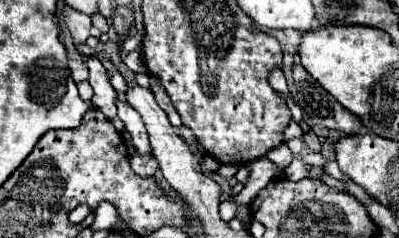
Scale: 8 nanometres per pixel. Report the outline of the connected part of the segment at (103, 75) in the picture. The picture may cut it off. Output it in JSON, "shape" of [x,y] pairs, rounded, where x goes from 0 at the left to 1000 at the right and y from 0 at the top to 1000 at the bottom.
{"shape":[[[223,248],[218,256],[218,282],[223,282],[223,349],[238,382],[233,399],[233,441],[268,492],[268,500],[283,500],[288,475],[293,475],[293,441],[288,441],[288,416],[293,416],[293,382],[283,374],[278,340],[273,340],[273,315],[268,315],[268,290],[258,282],[258,265],[248,248]]]}

